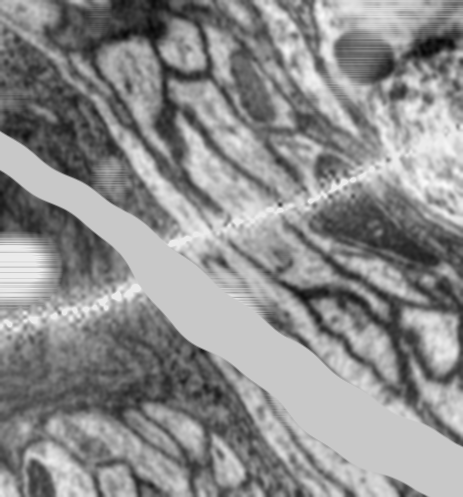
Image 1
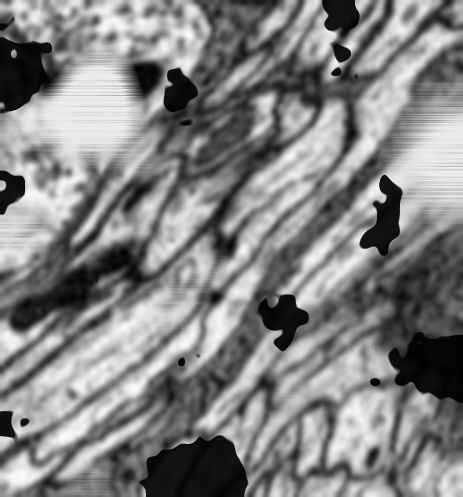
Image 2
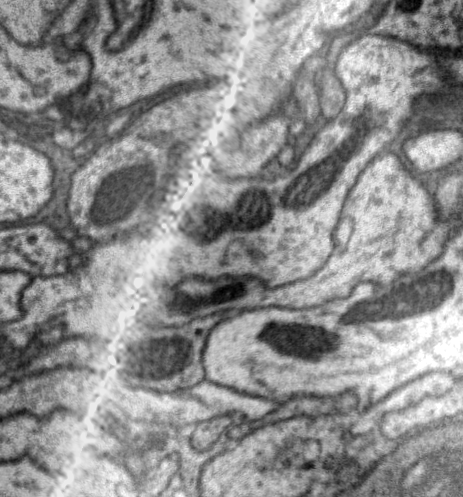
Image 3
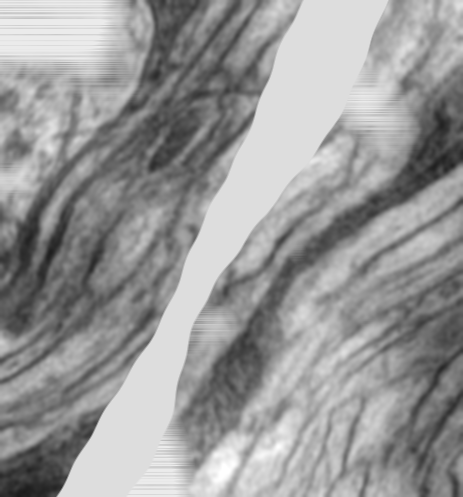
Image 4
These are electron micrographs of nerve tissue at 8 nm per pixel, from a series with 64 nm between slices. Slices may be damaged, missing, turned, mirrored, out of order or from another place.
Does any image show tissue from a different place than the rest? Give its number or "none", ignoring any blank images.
3

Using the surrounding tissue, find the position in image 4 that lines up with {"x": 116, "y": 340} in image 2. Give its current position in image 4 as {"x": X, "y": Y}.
{"x": 97, "y": 335}

